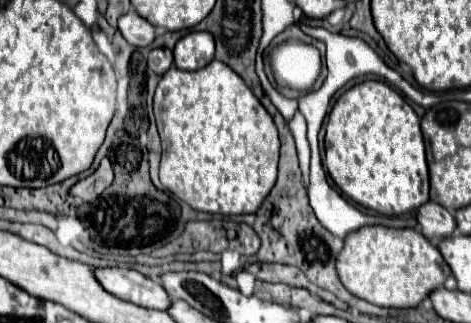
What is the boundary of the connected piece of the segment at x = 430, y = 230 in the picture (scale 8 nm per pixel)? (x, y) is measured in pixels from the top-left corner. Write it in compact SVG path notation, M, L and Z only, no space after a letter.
M427 202L417 212L417 222L421 232L431 238L447 238L455 232L455 218L449 210L435 202Z

